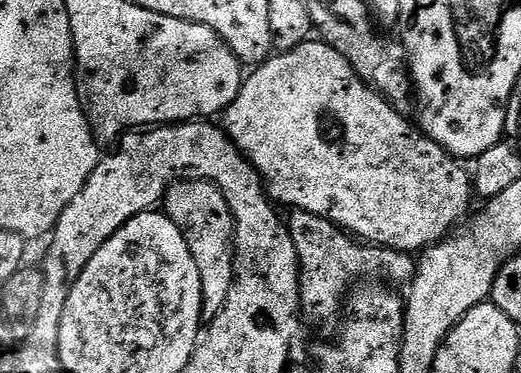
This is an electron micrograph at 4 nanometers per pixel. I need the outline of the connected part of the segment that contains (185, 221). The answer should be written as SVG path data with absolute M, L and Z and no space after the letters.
M185 179L172 182L161 200L165 214L184 235L185 243L193 255L194 264L201 277L201 313L204 324L209 324L221 313L229 297L229 289L235 284L235 219L229 205L217 185L206 179Z

